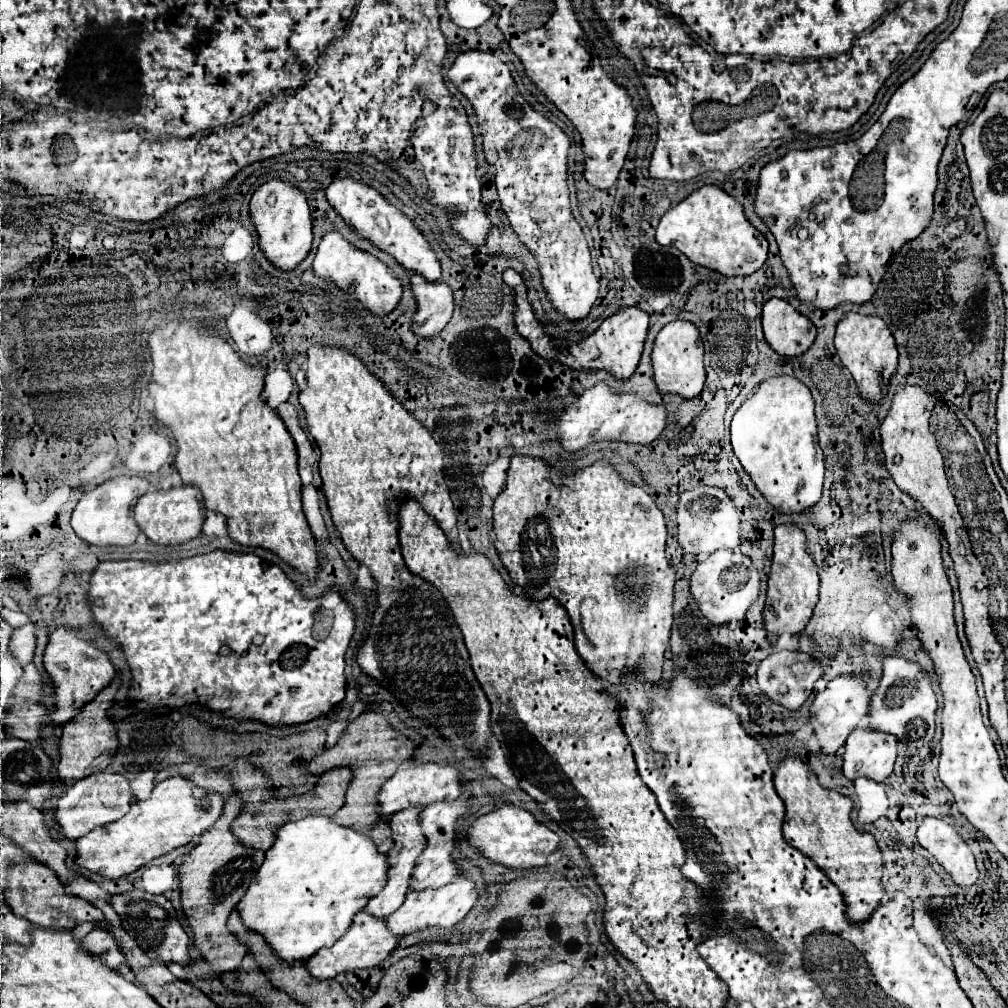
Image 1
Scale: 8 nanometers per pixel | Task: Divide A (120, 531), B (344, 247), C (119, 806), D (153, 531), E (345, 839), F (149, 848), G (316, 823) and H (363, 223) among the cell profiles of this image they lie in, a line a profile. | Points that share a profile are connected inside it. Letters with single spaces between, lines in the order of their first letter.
A
B
C
D
E G
F
H

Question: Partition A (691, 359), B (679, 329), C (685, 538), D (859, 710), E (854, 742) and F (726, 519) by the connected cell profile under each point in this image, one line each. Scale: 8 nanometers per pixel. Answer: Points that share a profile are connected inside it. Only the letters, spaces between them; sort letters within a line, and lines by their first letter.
A B
C F
D
E

